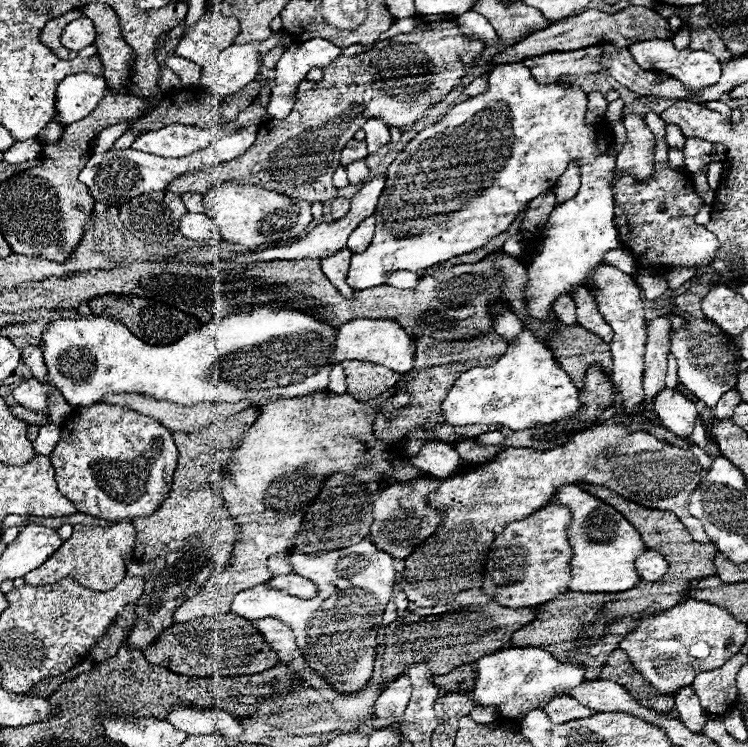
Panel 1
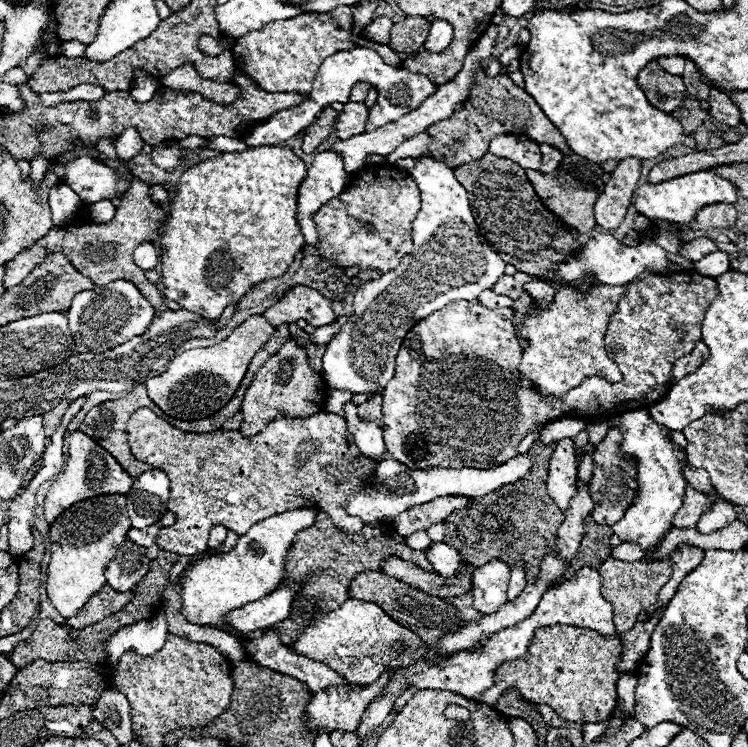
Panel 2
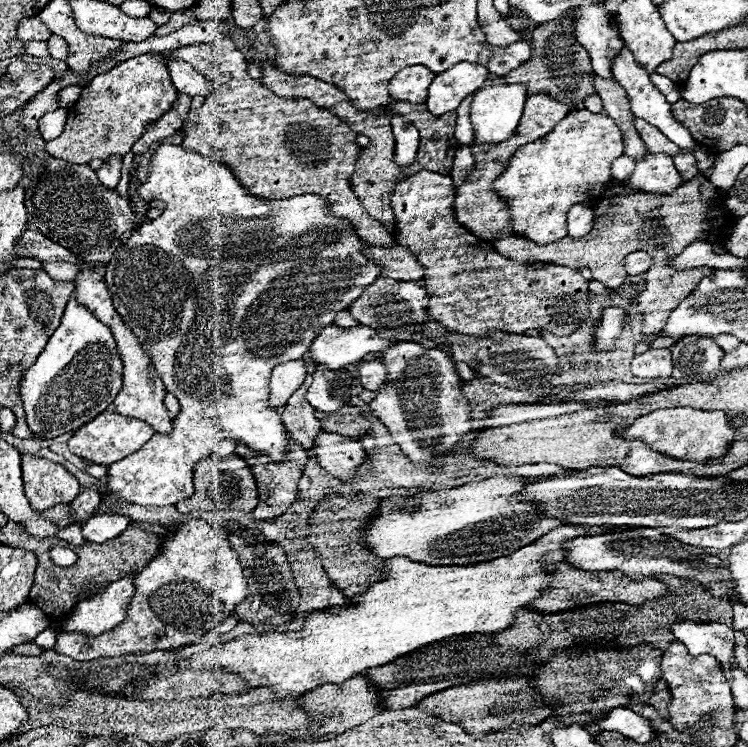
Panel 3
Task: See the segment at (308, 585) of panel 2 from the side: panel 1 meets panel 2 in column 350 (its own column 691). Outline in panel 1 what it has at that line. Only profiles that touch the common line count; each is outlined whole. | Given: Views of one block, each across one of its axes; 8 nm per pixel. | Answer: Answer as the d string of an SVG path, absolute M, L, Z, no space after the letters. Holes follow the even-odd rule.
M580 484L582 490L590 492L592 496L604 500L606 504L614 506L642 536L648 548L658 550L664 558L668 558L668 572L658 582L638 584L626 592L598 592L598 594L584 594L584 592L564 592L560 598L540 604L538 616L532 624L520 628L512 636L512 644L528 644L540 646L542 650L550 652L558 662L570 662L584 666L586 680L598 680L600 670L612 650L618 648L618 642L636 628L638 618L648 614L660 614L684 600L684 590L692 578L706 578L716 574L714 544L700 544L694 542L686 526L672 514L662 510L650 510L636 502L630 502L618 496L614 490L596 484Z

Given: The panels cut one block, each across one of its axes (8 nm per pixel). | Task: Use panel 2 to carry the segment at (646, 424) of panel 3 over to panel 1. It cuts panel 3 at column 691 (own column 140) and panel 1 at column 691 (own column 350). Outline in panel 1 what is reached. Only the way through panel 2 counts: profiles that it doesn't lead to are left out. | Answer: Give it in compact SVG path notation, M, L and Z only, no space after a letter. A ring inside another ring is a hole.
M602 422L594 428L588 428L584 432L574 434L574 438L558 448L552 450L532 450L532 448L510 448L500 458L472 470L462 472L452 478L446 478L438 490L434 490L426 502L428 506L444 512L444 522L440 522L440 530L436 530L430 538L426 538L404 562L406 568L402 572L402 590L408 596L408 612L416 616L438 616L446 612L460 610L464 606L476 606L490 602L490 598L484 598L480 592L482 586L482 574L484 574L484 558L488 554L488 548L500 530L508 526L508 522L516 522L528 514L534 514L538 508L550 502L550 494L554 488L562 484L578 484L578 482L592 482L600 486L608 486L610 490L618 492L620 496L652 508L652 510L668 510L674 512L682 524L690 530L692 538L696 542L710 543L710 536L706 534L702 524L688 514L688 502L692 492L696 490L700 482L700 464L692 456L692 452L664 444L656 440L648 432L628 432L622 424L616 422Z

